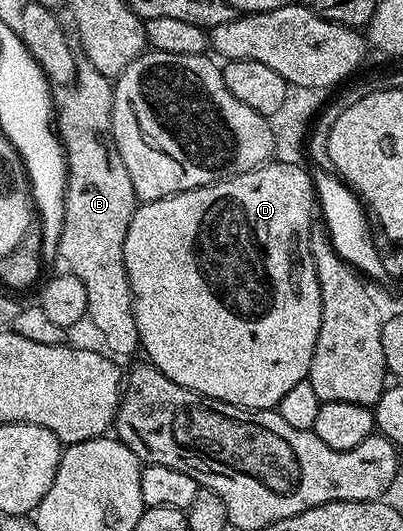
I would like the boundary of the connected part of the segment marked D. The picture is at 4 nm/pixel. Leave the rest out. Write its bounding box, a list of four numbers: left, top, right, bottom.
[124,161,322,411]

